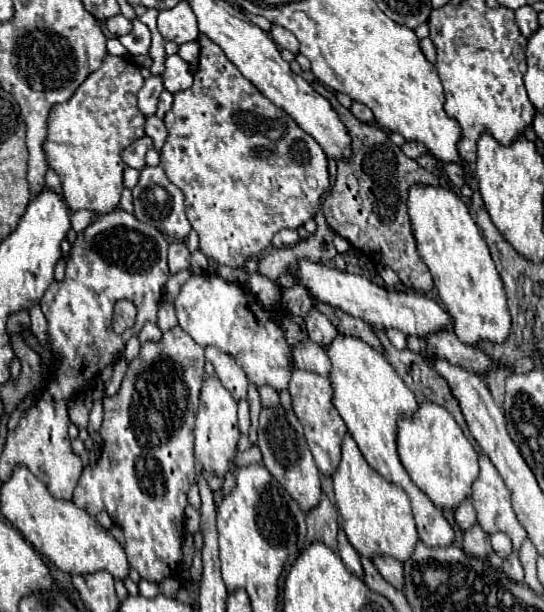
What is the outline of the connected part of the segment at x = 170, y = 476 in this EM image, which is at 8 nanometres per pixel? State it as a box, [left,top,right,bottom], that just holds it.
[72,325,204,583]

